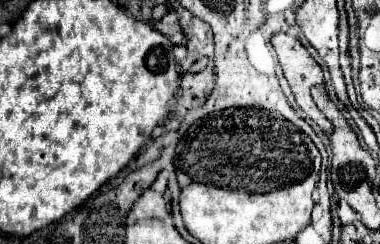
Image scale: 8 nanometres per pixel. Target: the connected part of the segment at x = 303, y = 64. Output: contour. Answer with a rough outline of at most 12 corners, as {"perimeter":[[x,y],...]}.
{"perimeter":[[278,32],[272,46],[296,104],[326,134],[332,124],[310,88],[324,84],[322,68],[298,42]]}

